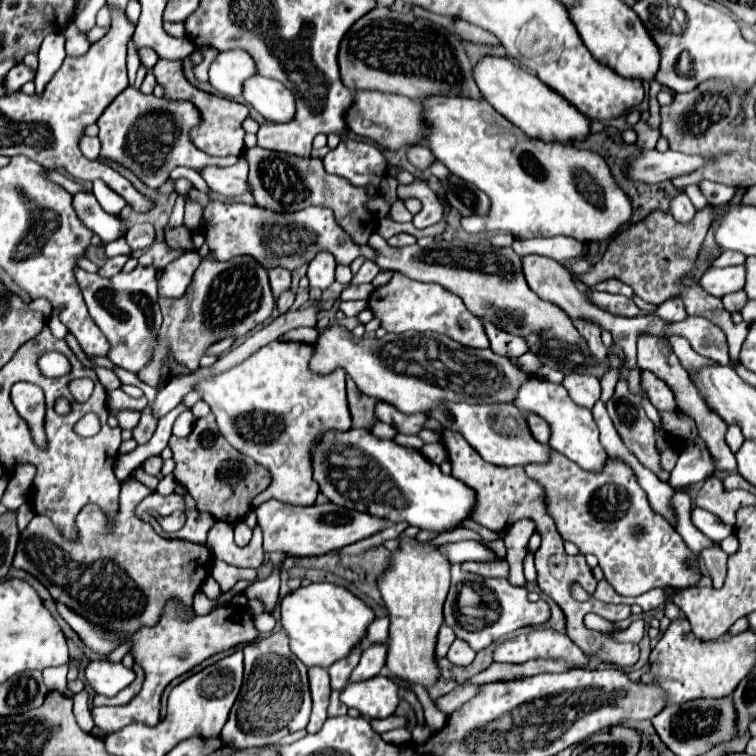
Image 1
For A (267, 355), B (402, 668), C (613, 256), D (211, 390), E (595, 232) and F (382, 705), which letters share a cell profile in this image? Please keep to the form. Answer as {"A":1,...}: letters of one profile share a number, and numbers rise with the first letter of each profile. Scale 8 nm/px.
{"A":1,"B":2,"C":3,"D":1,"E":4,"F":5}

